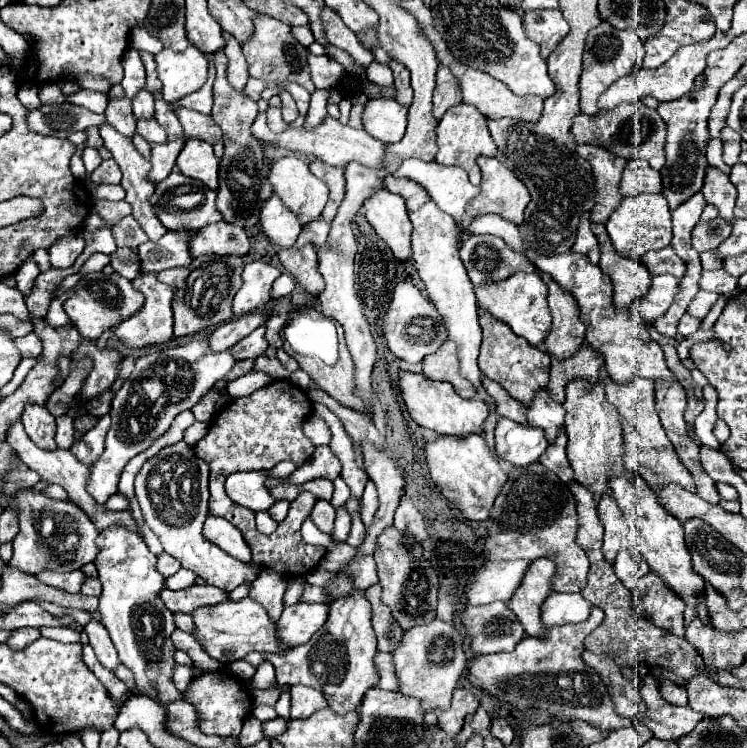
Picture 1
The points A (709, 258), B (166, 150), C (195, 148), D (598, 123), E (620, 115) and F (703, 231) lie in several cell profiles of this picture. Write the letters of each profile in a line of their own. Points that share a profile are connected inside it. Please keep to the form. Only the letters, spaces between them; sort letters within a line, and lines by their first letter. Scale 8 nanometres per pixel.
A
B
C
D E
F

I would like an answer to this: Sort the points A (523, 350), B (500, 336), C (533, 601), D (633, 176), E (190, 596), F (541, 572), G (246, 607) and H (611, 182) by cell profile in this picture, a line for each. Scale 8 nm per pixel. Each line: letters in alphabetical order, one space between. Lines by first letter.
A B
C F
D
E
G
H

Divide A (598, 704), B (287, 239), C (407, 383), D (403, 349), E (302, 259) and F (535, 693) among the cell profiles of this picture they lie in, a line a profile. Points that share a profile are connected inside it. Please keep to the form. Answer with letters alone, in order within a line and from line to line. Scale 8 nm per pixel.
A F
B
C
D
E

